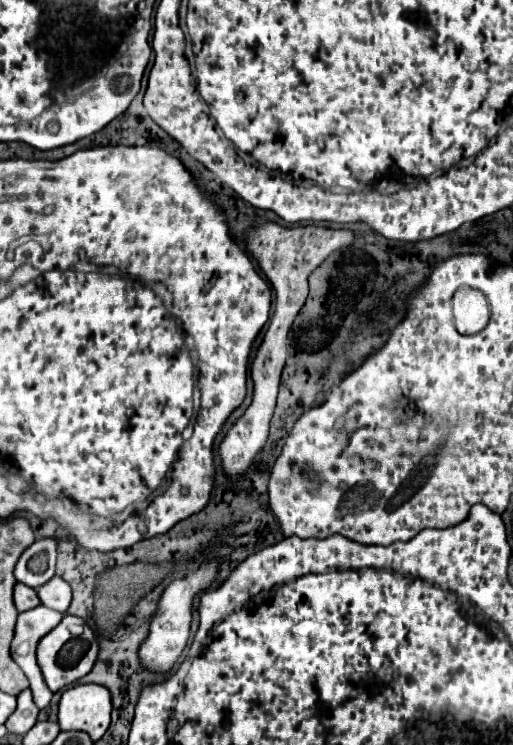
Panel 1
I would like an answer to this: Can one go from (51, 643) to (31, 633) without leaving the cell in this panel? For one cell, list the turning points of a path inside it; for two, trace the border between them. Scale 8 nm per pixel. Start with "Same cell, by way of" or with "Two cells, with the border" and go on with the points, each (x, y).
Two cells, with the border (54, 693), (45, 683), (44, 675), (40, 665), (37, 663), (37, 645), (46, 634), (49, 634), (69, 615)

